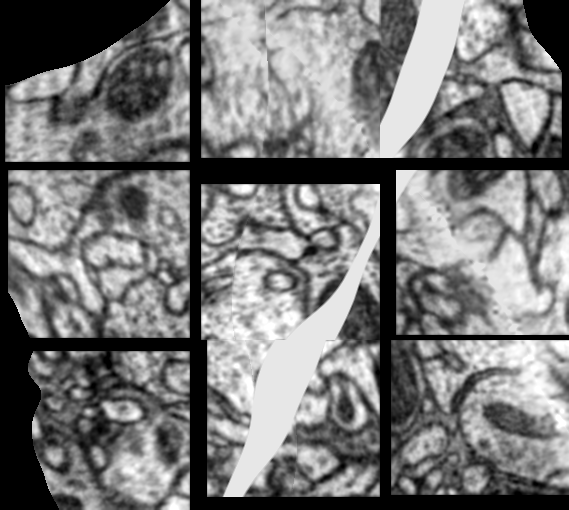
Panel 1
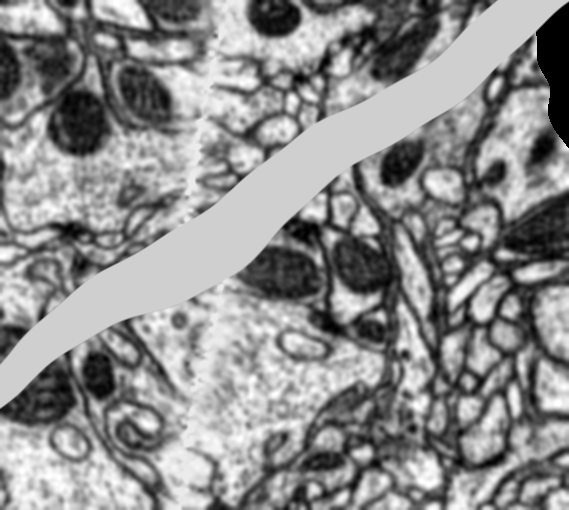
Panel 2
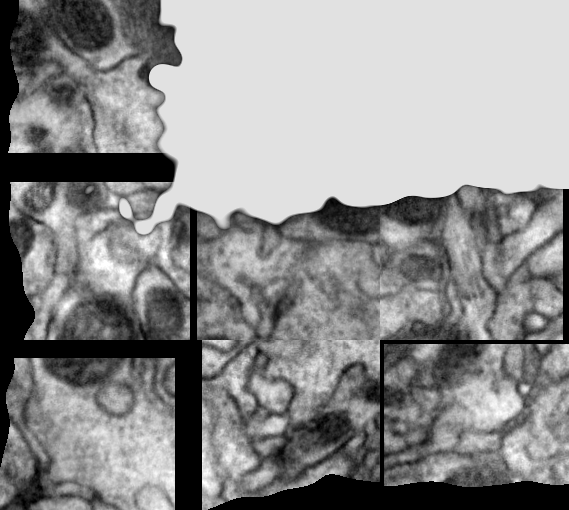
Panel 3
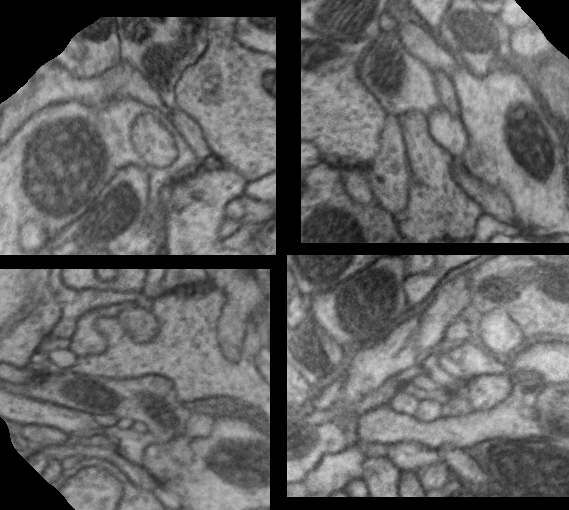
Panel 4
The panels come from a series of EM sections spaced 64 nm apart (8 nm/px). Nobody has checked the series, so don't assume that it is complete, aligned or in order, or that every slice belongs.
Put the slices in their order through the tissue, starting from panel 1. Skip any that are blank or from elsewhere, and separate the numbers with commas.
1, 2, 3, 4

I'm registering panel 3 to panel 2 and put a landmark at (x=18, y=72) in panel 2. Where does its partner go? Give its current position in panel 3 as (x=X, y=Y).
(x=110, y=27)

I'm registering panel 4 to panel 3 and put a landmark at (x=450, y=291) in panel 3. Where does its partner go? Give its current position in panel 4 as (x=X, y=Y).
(x=323, y=403)

